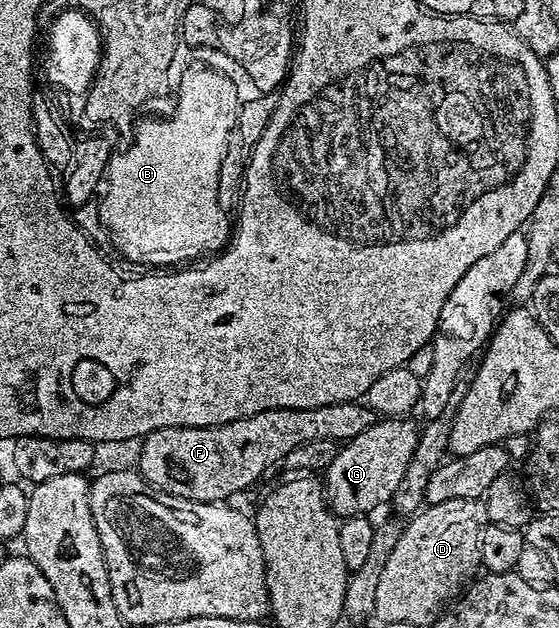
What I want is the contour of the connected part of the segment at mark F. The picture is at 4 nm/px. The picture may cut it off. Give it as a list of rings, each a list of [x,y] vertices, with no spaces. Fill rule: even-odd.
[[[356,400],[309,409],[266,409],[265,412],[217,426],[170,426],[152,430],[142,439],[143,447],[139,450],[137,473],[150,486],[156,486],[166,494],[181,496],[185,500],[194,502],[222,503],[247,489],[262,476],[267,468],[277,462],[279,464],[293,449],[315,440],[351,441],[361,432],[367,431],[378,420],[378,415],[368,408],[366,403]]]

